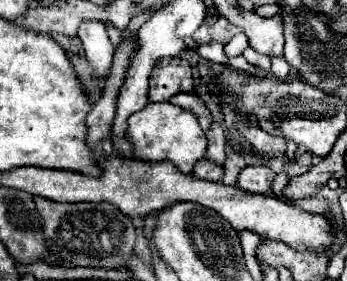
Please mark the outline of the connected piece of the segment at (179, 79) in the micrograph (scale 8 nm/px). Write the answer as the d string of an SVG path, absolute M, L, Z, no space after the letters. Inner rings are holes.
M172 57L158 61L150 77L150 101L168 101L176 93L188 93L194 89L192 67L188 59Z

